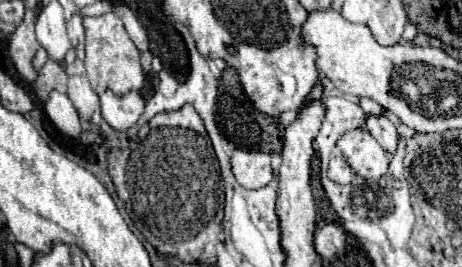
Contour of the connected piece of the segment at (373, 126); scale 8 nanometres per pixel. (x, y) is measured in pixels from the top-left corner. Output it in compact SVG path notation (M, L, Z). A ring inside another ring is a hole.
M365 115L365 129L377 139L377 143L385 151L389 151L389 153L395 151L399 135L397 135L395 125L385 115Z

